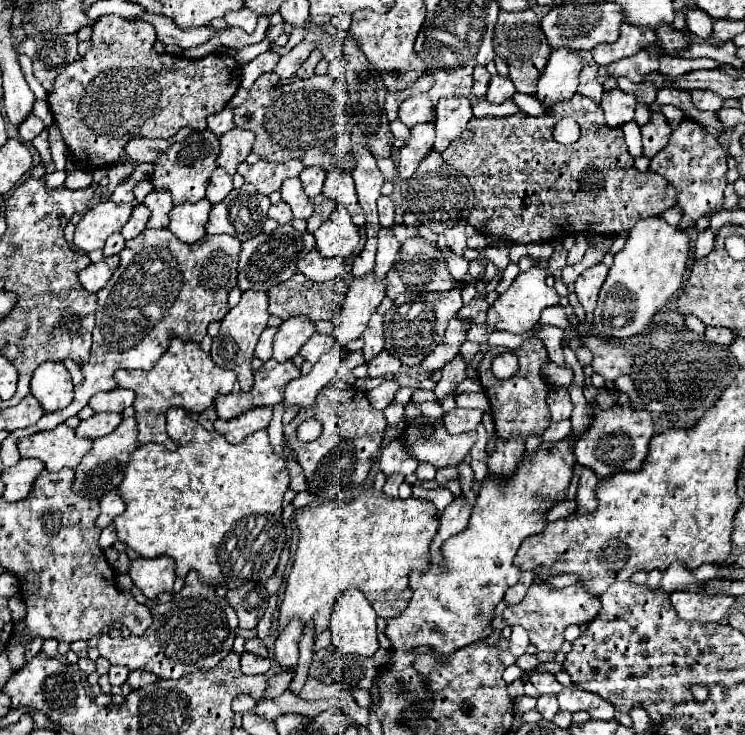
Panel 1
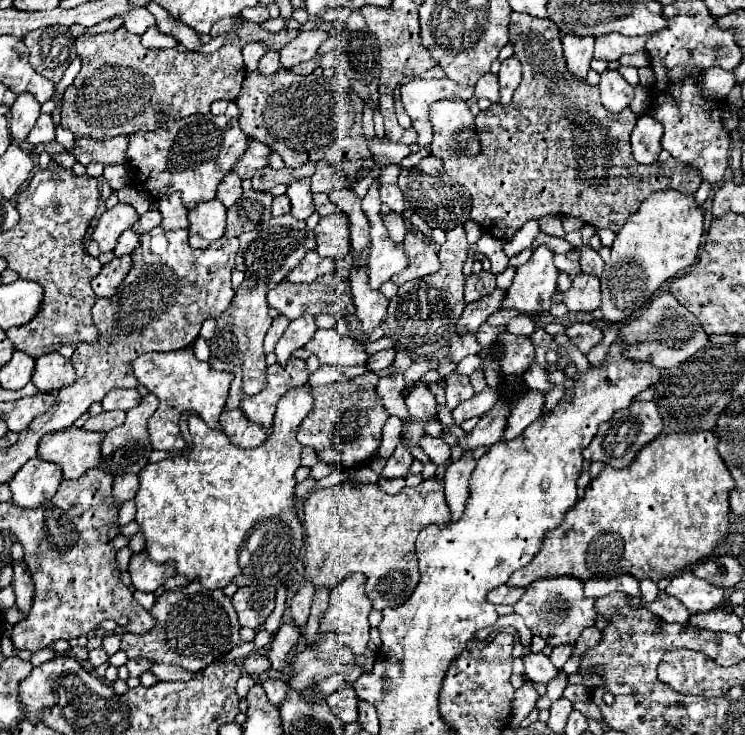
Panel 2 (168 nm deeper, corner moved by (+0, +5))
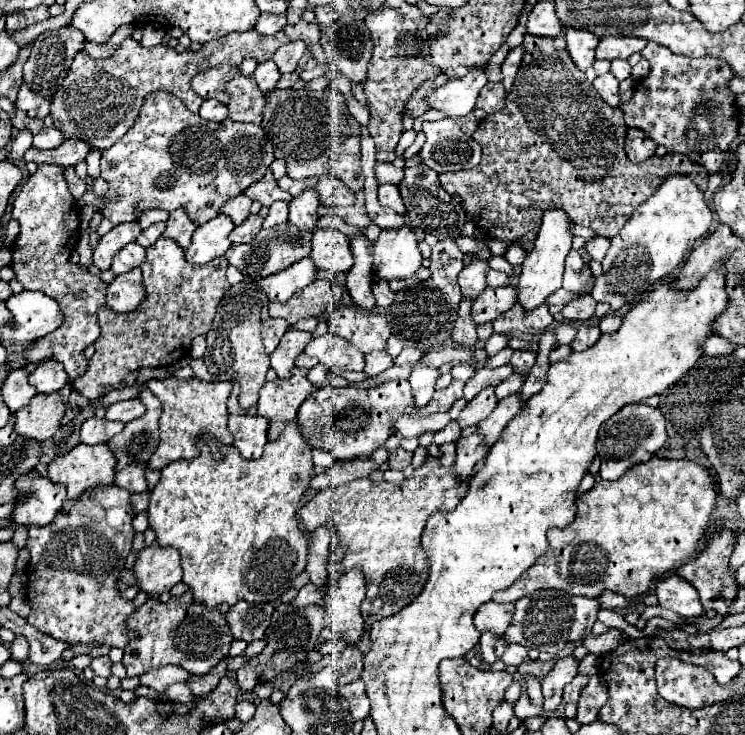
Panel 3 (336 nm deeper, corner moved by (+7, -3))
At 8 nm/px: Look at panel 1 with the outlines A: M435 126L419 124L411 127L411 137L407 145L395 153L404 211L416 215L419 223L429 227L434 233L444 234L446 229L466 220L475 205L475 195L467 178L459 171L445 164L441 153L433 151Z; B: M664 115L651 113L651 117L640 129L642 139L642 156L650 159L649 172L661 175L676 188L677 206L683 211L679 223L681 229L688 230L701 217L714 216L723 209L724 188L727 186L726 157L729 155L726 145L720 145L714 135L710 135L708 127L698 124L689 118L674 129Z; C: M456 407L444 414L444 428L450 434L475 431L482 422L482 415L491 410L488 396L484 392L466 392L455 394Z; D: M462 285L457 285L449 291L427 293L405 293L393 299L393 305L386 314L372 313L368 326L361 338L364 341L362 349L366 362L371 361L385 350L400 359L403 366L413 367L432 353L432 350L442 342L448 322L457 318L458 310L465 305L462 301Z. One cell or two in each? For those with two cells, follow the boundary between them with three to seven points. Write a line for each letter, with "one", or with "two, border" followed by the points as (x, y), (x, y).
A: two, border (432, 151), (419, 163), (414, 173), (402, 181)
B: two, border (672, 129), (667, 142), (650, 159)
C: two, border (457, 408), (479, 408), (485, 411)
D: two, border (383, 316), (382, 333), (385, 349)

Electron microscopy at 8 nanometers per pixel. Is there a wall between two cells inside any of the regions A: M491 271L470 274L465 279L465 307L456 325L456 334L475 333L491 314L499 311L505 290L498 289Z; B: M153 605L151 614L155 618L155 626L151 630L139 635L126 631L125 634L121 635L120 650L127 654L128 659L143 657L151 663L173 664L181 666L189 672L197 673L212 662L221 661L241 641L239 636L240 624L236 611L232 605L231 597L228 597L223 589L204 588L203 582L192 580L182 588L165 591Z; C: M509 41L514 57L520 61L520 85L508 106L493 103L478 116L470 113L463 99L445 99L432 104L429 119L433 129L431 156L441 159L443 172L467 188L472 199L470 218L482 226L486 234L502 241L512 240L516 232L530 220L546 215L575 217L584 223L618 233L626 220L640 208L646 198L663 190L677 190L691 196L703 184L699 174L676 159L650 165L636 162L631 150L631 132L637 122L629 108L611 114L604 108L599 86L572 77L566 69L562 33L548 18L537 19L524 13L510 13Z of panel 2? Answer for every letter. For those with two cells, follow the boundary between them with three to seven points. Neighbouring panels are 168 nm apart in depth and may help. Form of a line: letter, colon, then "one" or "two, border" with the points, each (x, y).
A: two, border (496, 288), (474, 301), (465, 303)
B: one
C: two, border (475, 117), (474, 127), (479, 141), (479, 150), (475, 154), (450, 155), (442, 161)

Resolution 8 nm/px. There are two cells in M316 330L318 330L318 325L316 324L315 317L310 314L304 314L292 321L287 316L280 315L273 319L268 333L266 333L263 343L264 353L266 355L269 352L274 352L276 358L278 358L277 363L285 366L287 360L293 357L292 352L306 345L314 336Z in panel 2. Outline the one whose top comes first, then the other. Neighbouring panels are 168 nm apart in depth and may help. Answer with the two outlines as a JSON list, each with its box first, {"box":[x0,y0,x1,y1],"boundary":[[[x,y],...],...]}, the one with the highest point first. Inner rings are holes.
[{"box":[274,314,318,366],"boundary":[[[304,314],[290,322],[284,334],[274,347],[278,364],[285,366],[287,360],[293,357],[294,350],[302,348],[314,336],[318,325],[315,317]]]},{"box":[263,315,290,355],"boundary":[[[280,315],[277,318],[273,319],[263,343],[263,350],[265,355],[269,352],[274,352],[274,347],[276,346],[276,343],[278,342],[278,340],[280,340],[282,334],[284,334],[290,322],[290,319],[288,319],[287,316],[283,315]]]}]

